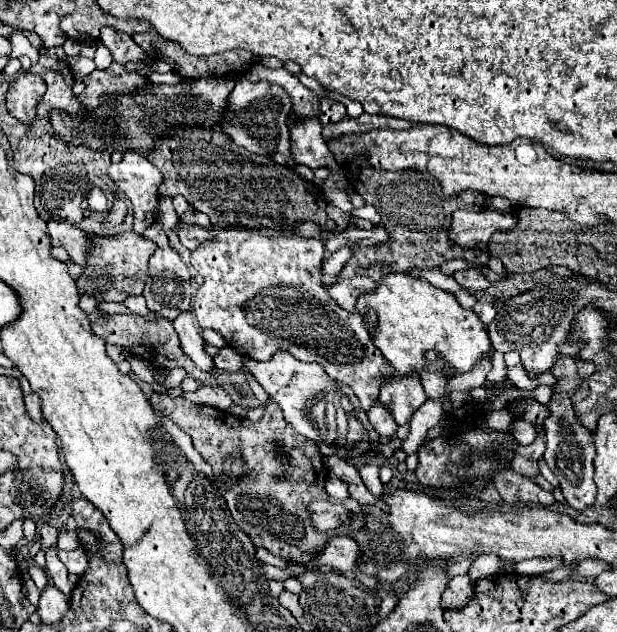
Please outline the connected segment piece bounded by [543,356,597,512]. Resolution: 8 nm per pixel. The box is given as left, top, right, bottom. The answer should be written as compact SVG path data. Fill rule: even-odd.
M561 356L561 360L553 366L553 376L559 380L555 386L555 394L551 398L551 416L545 420L545 430L547 430L547 450L543 454L543 460L547 466L553 470L557 476L563 496L571 508L577 512L583 512L585 508L595 504L597 496L597 486L593 482L593 458L595 458L595 444L593 436L581 426L581 422L575 416L575 410L571 406L571 400L567 398L569 390L577 390L581 384L577 370L575 370L575 360L571 356Z

